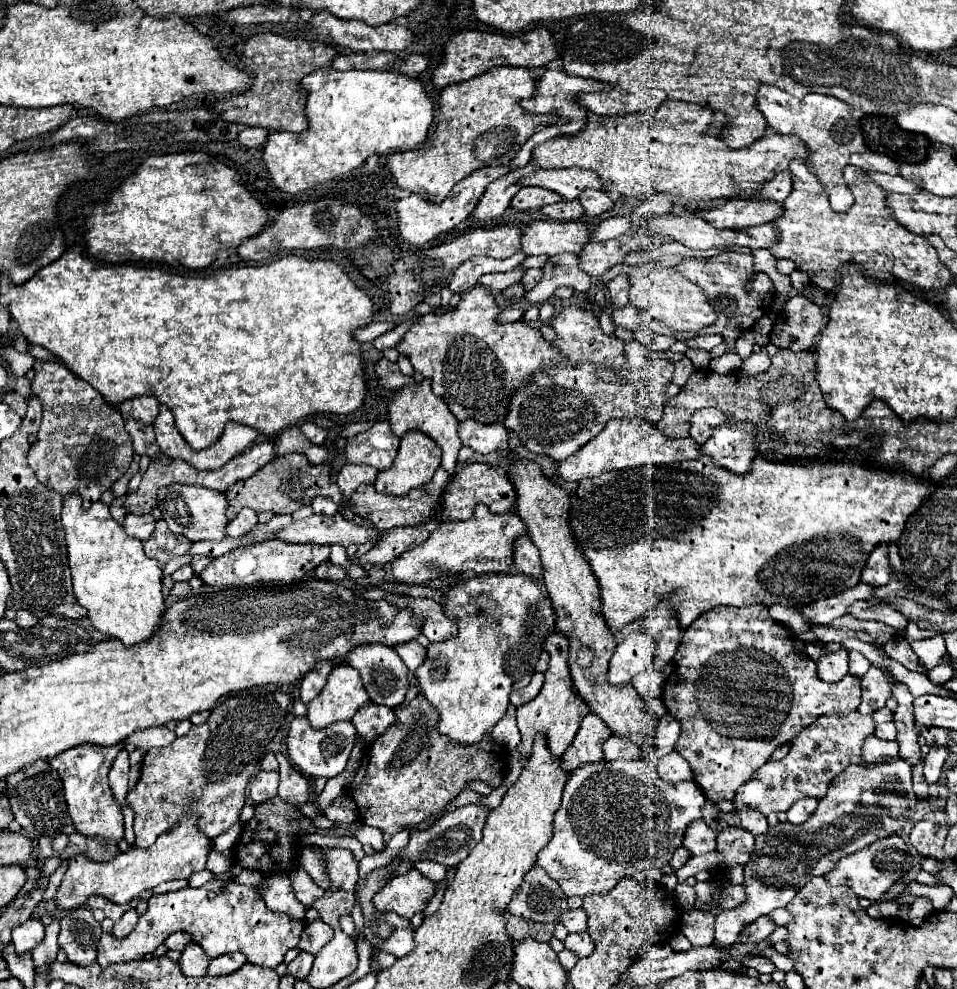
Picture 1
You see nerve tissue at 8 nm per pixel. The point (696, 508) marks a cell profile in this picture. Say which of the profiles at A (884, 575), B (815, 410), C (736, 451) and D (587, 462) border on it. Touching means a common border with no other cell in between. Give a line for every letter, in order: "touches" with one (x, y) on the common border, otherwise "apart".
A: touches (868, 557)
B: touches (796, 459)
C: touches (725, 468)
D: touches (640, 466)

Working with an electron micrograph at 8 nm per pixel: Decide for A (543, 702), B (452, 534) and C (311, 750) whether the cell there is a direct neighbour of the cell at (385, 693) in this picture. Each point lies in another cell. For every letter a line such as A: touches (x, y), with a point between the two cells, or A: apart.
A: apart
B: apart
C: apart

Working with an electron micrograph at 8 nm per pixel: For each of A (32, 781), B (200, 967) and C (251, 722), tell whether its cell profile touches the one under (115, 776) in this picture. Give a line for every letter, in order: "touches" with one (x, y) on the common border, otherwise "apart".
A: apart
B: apart
C: touches (126, 796)

